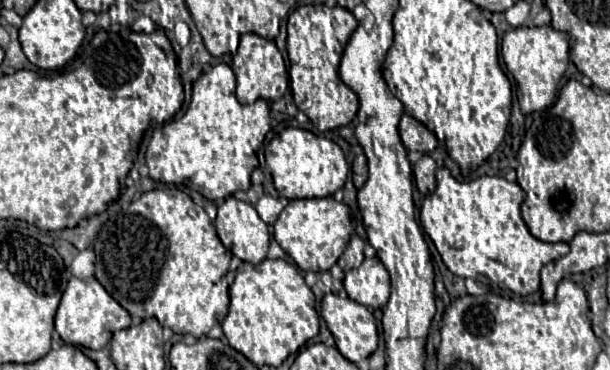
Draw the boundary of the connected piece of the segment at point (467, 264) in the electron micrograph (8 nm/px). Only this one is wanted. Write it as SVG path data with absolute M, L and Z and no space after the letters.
M437 169L437 189L423 199L421 225L435 243L443 263L457 277L471 277L481 283L495 283L501 289L509 289L517 295L529 295L539 291L539 271L545 263L563 257L569 251L567 243L543 243L535 239L525 221L521 219L521 203L525 191L517 183L509 183L503 177L479 177L475 181L457 181L447 169Z

